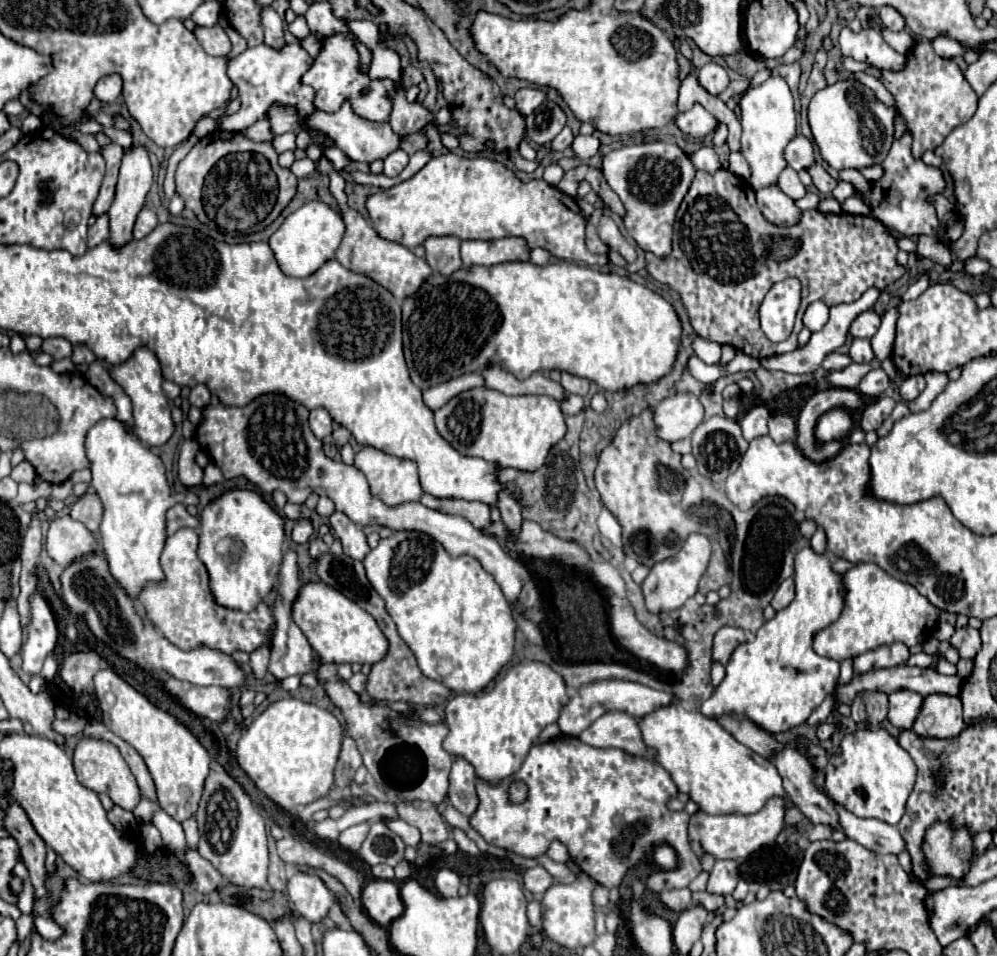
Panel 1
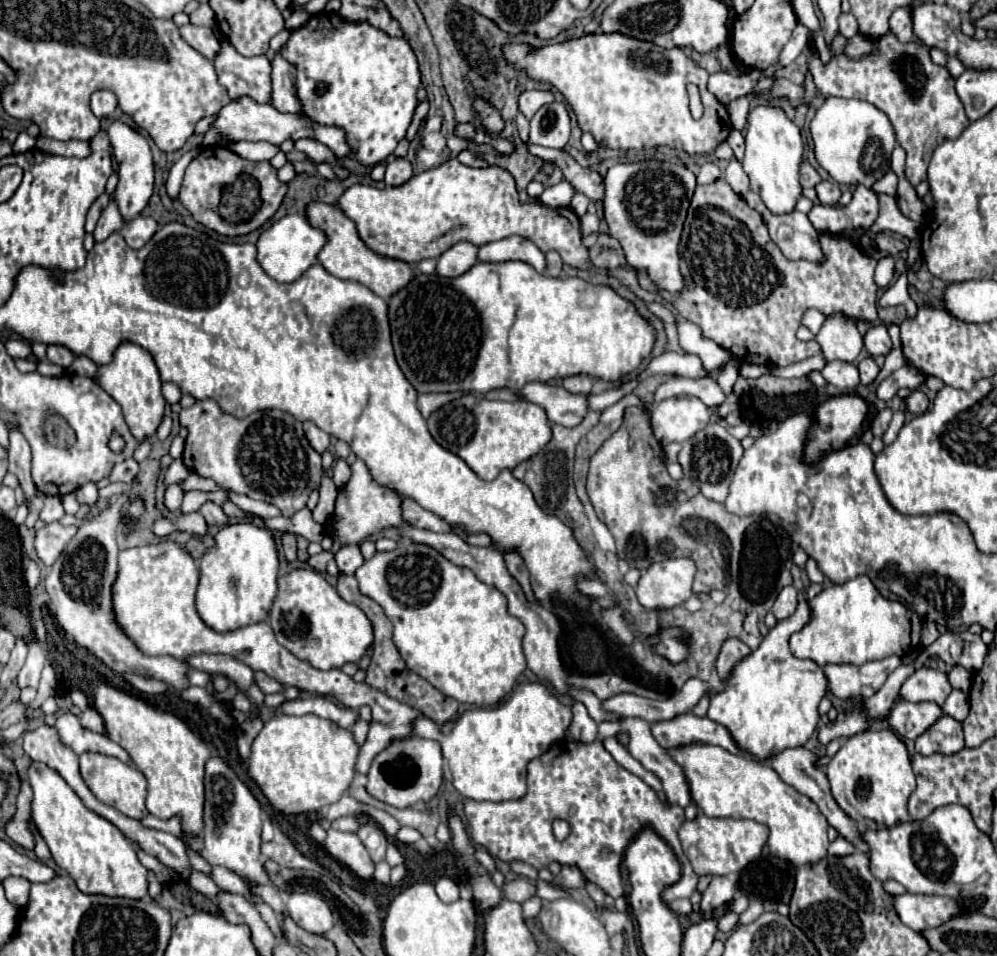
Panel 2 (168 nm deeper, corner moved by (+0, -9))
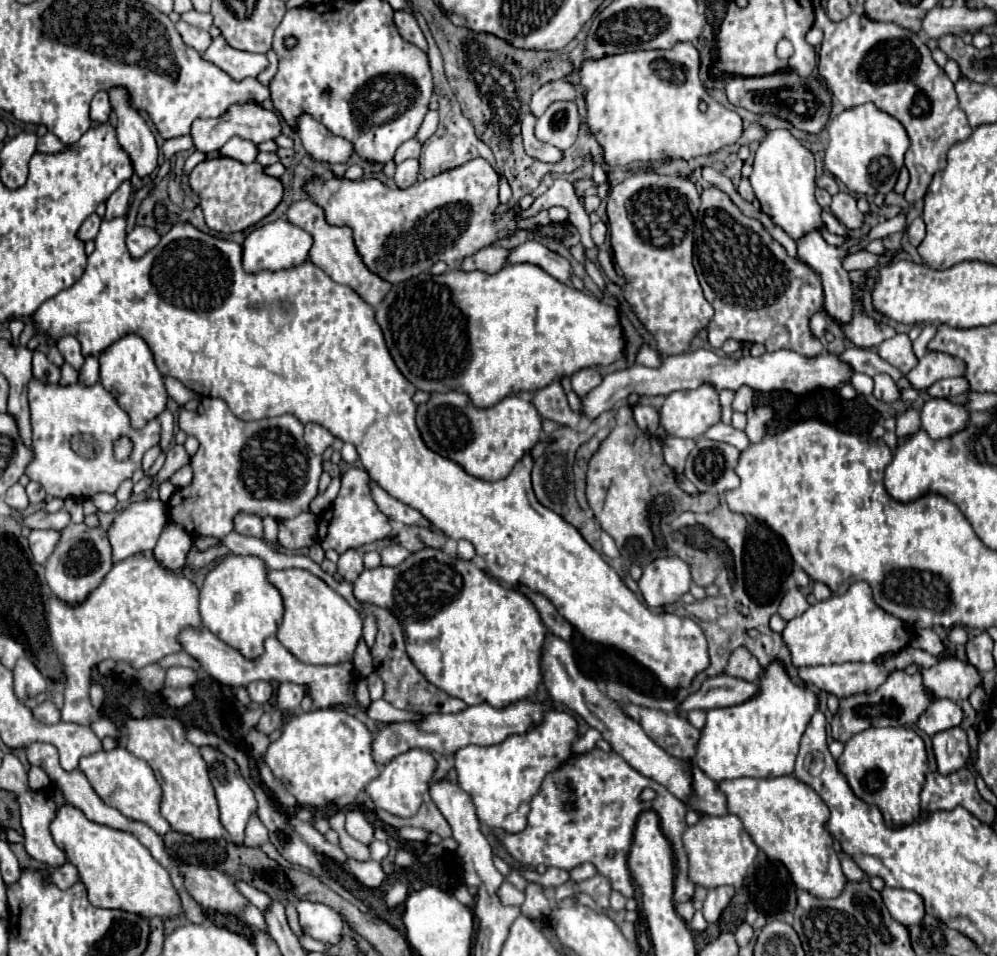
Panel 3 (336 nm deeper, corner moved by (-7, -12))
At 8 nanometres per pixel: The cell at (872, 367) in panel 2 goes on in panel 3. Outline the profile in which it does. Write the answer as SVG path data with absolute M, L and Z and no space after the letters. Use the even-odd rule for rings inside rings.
M876 374L874 376L874 398L882 400L882 402L900 400L900 390L888 374Z

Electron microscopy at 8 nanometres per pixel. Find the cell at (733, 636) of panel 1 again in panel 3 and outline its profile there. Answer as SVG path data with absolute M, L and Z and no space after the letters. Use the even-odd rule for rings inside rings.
M736 648L728 660L726 674L748 680L748 682L756 682L762 674L762 666L746 648Z

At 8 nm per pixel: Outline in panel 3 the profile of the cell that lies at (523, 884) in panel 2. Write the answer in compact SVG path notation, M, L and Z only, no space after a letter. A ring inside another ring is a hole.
M502 882L502 886L498 888L498 898L504 906L520 906L522 904L522 898L524 898L524 892L522 890L516 890L510 882Z

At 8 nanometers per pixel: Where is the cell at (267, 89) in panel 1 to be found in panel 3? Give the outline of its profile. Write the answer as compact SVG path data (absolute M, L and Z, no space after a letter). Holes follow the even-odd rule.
M222 36L214 38L206 52L202 52L202 58L216 64L224 72L228 72L234 80L242 80L248 76L258 76L266 70L268 58L266 54L250 54L242 50L234 50L226 44Z

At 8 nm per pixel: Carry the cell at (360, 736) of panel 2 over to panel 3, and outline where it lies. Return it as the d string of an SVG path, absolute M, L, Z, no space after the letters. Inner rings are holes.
M360 676L360 678L358 678L358 684L356 684L356 700L358 700L358 704L360 704L362 710L366 710L366 706L370 706L366 676Z

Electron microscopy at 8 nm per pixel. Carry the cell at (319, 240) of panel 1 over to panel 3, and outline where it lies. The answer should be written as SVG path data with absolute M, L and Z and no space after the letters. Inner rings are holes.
M280 218L276 222L254 228L246 236L246 240L242 242L242 266L248 274L260 270L284 270L306 262L308 250L310 250L310 236L302 228L286 222L286 218Z

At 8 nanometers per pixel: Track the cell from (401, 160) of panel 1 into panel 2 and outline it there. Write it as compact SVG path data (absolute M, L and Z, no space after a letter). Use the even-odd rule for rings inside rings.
M393 159L387 163L387 173L385 173L385 185L403 185L413 177L413 167L407 159Z

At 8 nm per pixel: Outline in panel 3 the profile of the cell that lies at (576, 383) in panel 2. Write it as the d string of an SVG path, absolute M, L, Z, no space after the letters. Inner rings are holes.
M582 368L572 376L572 390L584 398L588 392L592 392L602 382L602 376L596 368Z

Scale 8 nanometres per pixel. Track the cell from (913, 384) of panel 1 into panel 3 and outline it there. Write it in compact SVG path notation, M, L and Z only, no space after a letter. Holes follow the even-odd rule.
M932 398L922 408L922 428L934 440L954 436L968 424L970 412L964 404L954 404L946 398Z

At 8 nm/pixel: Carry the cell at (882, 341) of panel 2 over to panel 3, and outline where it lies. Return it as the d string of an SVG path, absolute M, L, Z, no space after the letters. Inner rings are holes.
M896 334L894 338L882 342L878 346L878 354L880 354L880 358L890 362L904 374L908 374L918 364L918 358L914 356L912 342L910 342L908 334Z

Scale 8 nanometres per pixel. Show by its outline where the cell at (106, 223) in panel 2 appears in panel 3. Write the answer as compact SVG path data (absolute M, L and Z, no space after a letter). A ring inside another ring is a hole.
M124 180L124 182L118 186L118 190L106 200L106 220L110 220L110 218L118 218L118 216L124 216L126 210L128 210L130 196L132 196L130 180Z

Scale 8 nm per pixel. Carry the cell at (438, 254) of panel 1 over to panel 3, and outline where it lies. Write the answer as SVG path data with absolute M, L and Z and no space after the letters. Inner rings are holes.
M486 246L482 250L478 250L476 254L464 258L462 262L462 270L482 270L486 274L496 274L500 268L504 268L508 264L508 256L510 250L502 248L502 246Z

